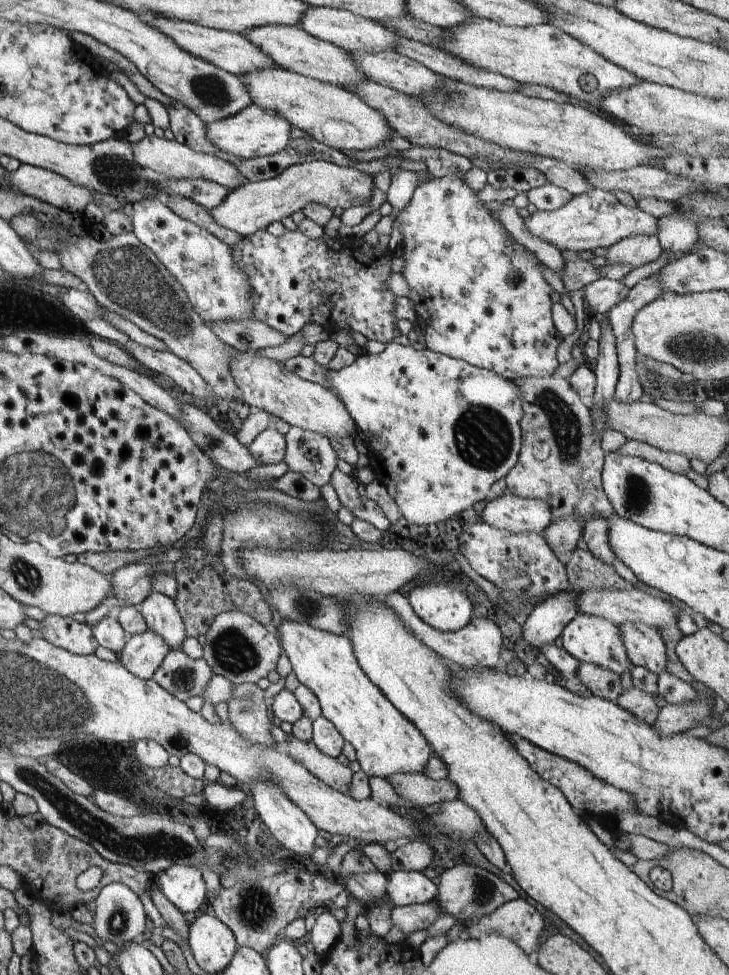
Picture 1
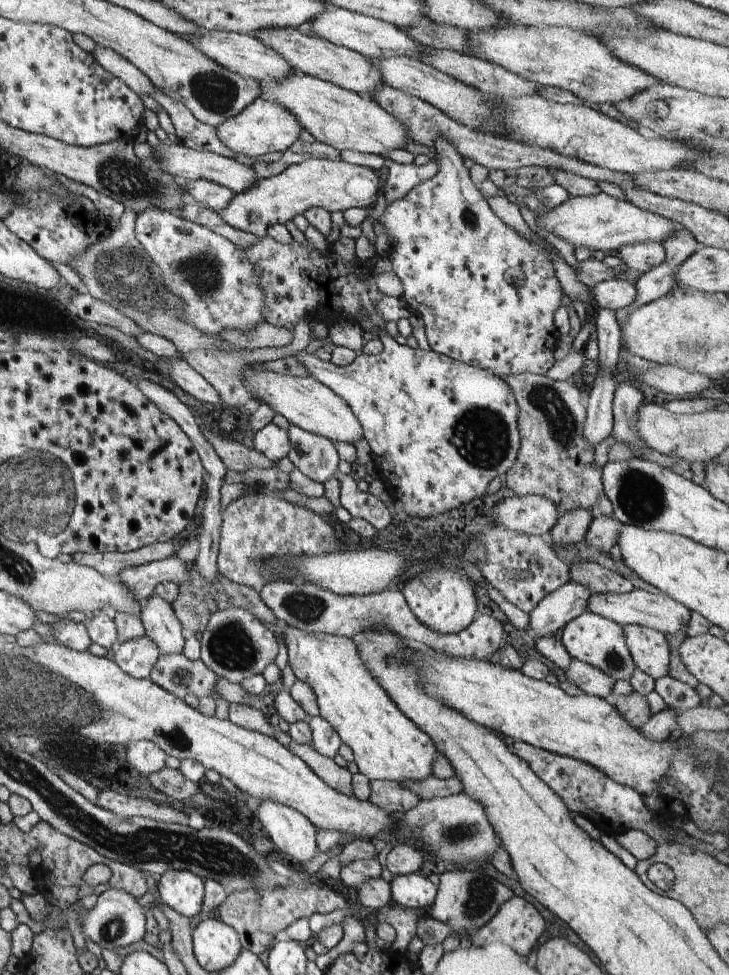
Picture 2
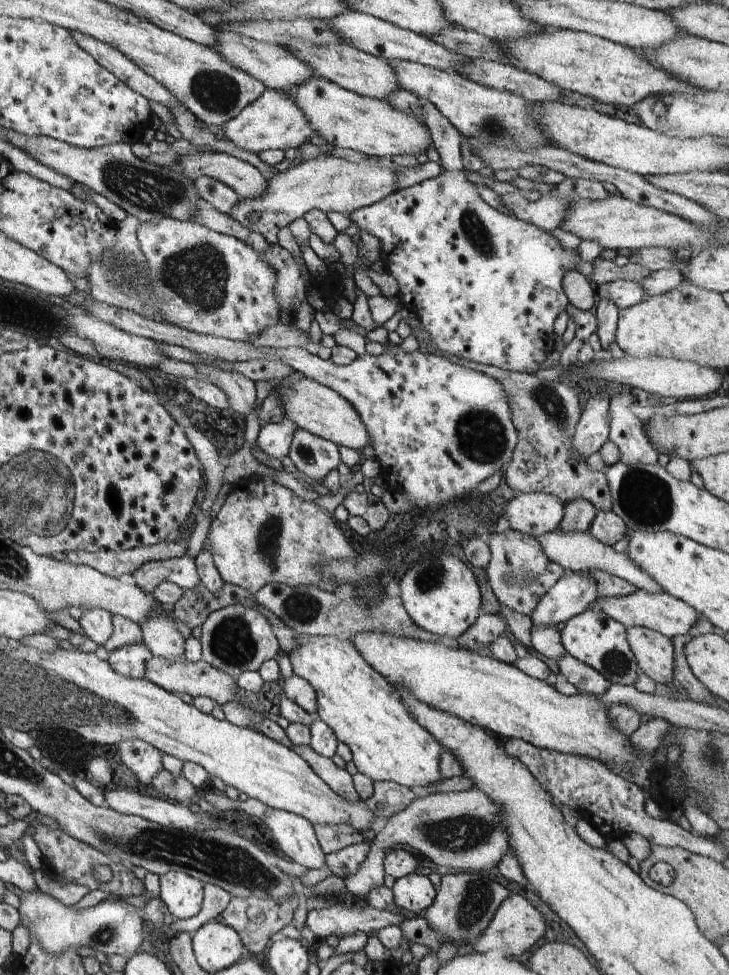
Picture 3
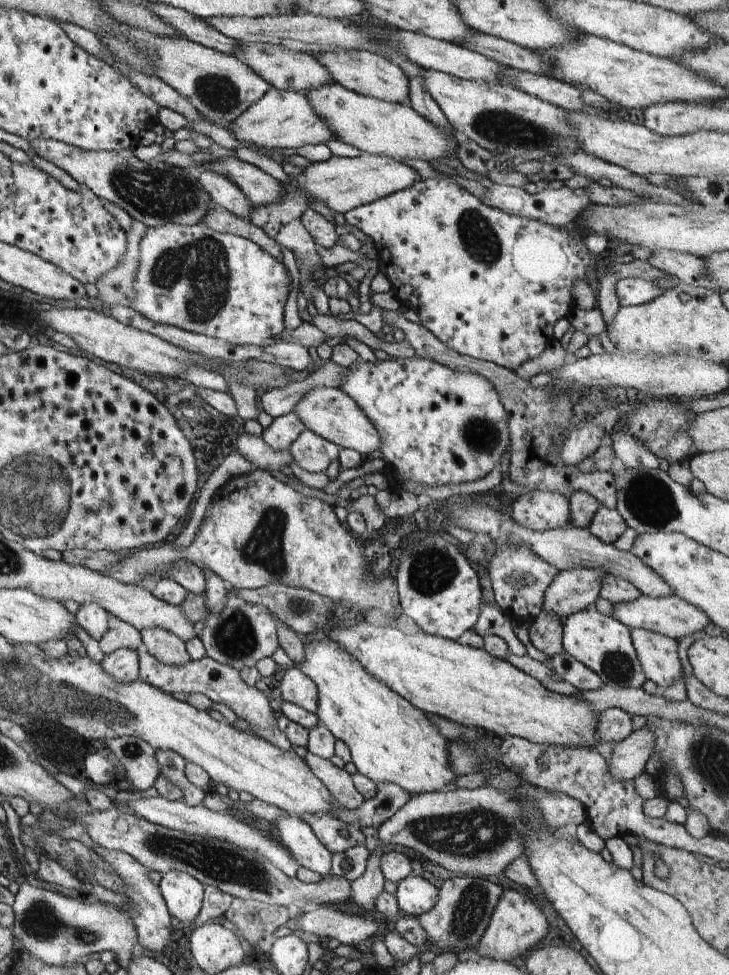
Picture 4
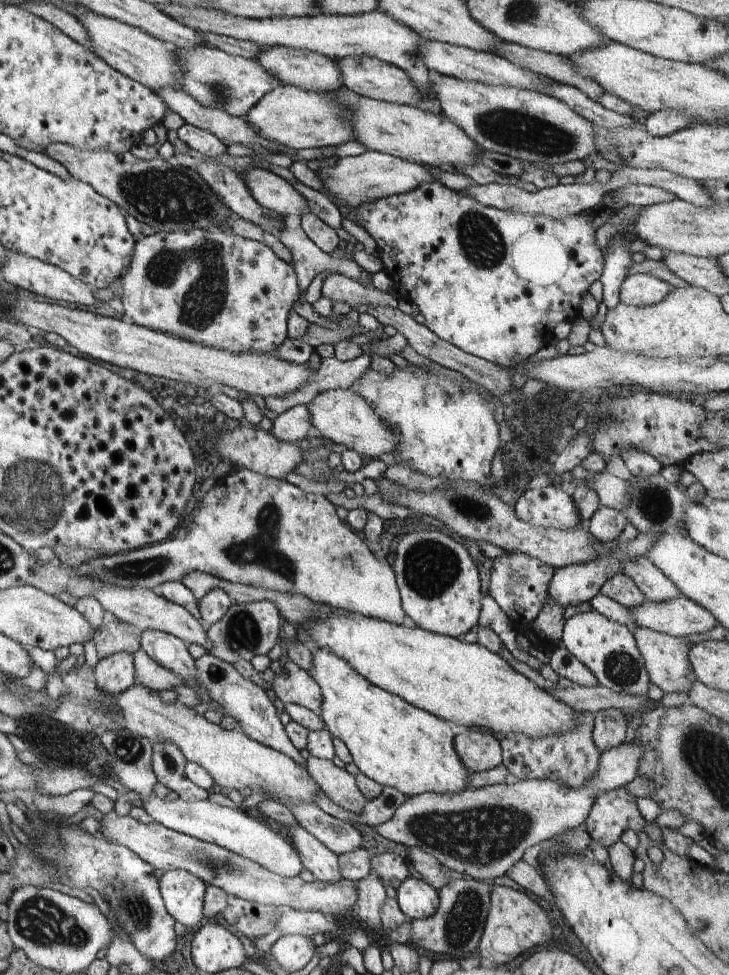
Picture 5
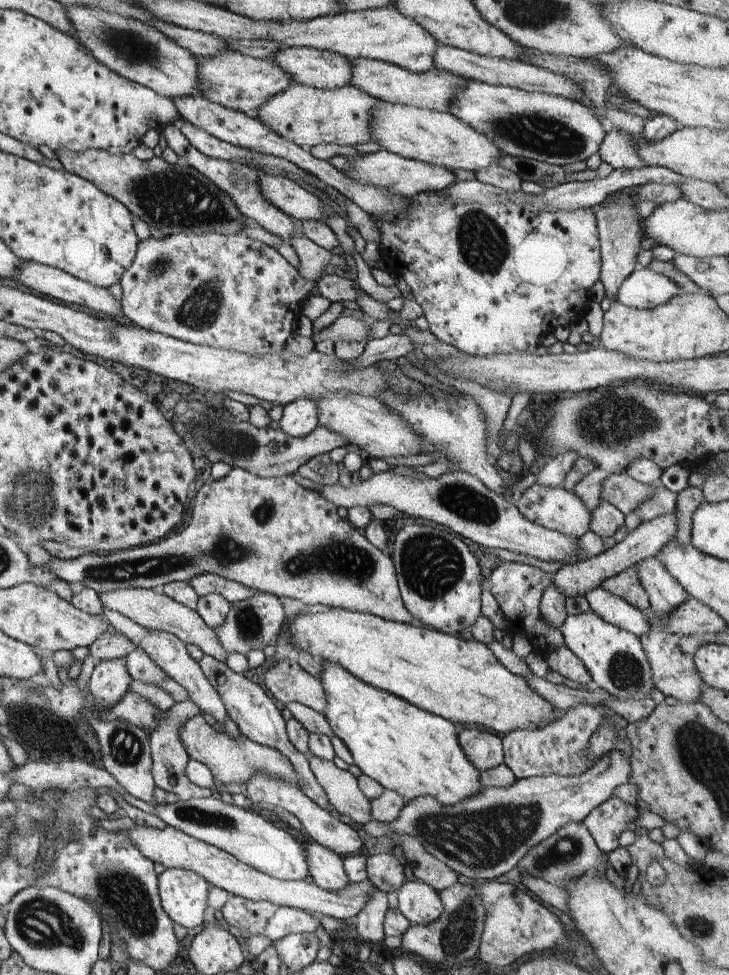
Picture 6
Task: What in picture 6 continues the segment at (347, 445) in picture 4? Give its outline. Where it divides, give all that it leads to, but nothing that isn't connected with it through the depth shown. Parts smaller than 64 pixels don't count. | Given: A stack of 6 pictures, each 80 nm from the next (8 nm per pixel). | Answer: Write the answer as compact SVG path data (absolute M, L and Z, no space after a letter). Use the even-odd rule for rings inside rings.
M338 393L320 398L316 405L320 412L318 425L330 428L346 442L350 442L350 445L357 446L367 460L407 457L425 452L422 450L422 436L416 434L414 428L410 428L412 424L377 397Z

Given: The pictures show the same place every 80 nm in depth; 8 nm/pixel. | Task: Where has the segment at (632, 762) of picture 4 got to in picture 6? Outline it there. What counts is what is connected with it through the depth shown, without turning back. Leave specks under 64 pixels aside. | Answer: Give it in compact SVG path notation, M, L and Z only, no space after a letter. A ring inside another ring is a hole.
M613 750L598 759L589 770L577 776L529 777L517 780L508 788L485 788L476 796L470 796L466 802L462 800L454 806L442 806L432 796L420 796L407 802L398 820L388 824L371 821L364 825L364 830L374 837L395 836L397 839L397 835L402 834L416 838L430 854L443 864L448 864L459 876L463 875L477 882L497 880L503 875L510 875L526 852L552 836L558 828L568 822L583 822L592 810L613 796L614 790L620 784L627 784L631 760L626 758L626 754L630 756L628 750Z

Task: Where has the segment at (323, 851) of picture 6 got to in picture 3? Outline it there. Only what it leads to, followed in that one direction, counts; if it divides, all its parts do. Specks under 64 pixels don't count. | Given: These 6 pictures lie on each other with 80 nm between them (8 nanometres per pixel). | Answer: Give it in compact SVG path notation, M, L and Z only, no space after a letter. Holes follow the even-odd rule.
M269 807L268 812L266 812L264 818L262 818L262 822L264 822L264 824L268 826L268 830L270 830L272 846L282 850L293 862L307 869L320 869L324 865L327 865L326 854L317 842L314 825L306 820L306 818L297 816L286 810Z

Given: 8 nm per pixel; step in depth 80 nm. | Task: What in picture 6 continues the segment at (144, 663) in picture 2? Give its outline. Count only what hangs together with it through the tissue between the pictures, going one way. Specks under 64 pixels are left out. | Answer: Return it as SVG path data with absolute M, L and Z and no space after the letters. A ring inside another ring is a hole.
M124 657L97 663L91 672L88 694L95 703L95 714L104 714L114 708L129 690L132 678L126 668Z

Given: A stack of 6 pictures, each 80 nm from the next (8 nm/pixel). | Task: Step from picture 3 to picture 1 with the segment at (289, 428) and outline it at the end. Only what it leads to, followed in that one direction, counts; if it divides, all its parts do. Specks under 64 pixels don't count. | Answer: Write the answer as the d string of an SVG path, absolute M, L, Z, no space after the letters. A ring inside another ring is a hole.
M266 428L256 433L256 438L247 446L260 465L282 462L286 452L285 436L276 429Z

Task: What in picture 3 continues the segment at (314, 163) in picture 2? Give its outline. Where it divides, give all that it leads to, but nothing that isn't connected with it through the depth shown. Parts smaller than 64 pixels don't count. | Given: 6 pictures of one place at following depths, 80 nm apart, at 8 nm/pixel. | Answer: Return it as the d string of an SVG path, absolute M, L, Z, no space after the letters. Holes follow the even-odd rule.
M334 156L303 160L296 166L291 165L286 172L271 176L260 196L241 199L229 216L244 228L262 234L270 245L278 244L278 230L304 217L310 210L317 209L324 213L336 211L348 216L354 210L383 200L399 190L396 176L398 172L394 164L382 166L372 159L358 163Z

